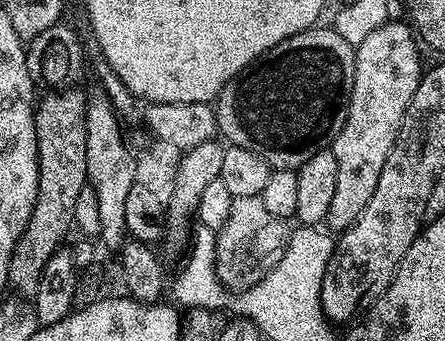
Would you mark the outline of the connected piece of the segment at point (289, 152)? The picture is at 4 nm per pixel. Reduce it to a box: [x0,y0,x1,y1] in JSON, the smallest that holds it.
[217,27,355,171]

